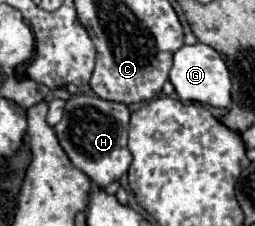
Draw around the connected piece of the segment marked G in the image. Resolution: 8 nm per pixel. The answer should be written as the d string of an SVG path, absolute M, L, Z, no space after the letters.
M201 42L193 46L181 46L175 52L173 68L169 72L169 80L175 86L175 92L179 94L179 100L183 102L201 102L215 108L231 108L231 78L225 62L221 60L219 52L211 46L205 46Z

